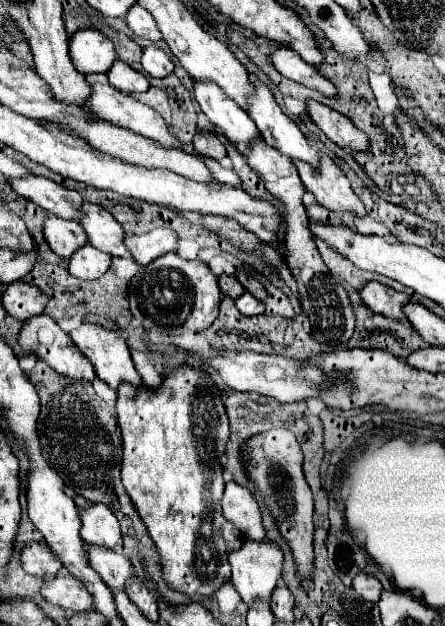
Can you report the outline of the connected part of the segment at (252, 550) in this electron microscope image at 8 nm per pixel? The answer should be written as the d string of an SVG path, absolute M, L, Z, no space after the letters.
M245 541L241 549L237 549L229 555L229 565L231 565L231 573L233 573L231 583L239 591L243 603L253 605L257 599L263 603L271 601L271 593L277 587L277 583L281 579L281 571L283 571L283 553L277 545L273 545L269 541L263 541L263 543Z

